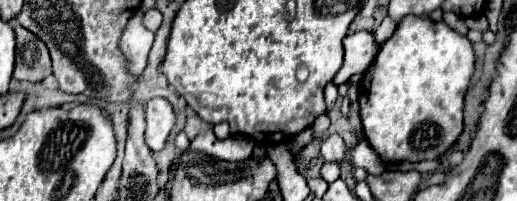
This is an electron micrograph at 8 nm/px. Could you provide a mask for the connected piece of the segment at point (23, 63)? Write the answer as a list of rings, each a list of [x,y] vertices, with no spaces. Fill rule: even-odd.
[[[16,26],[16,80],[42,82],[52,74],[50,54],[46,44],[30,30]]]

